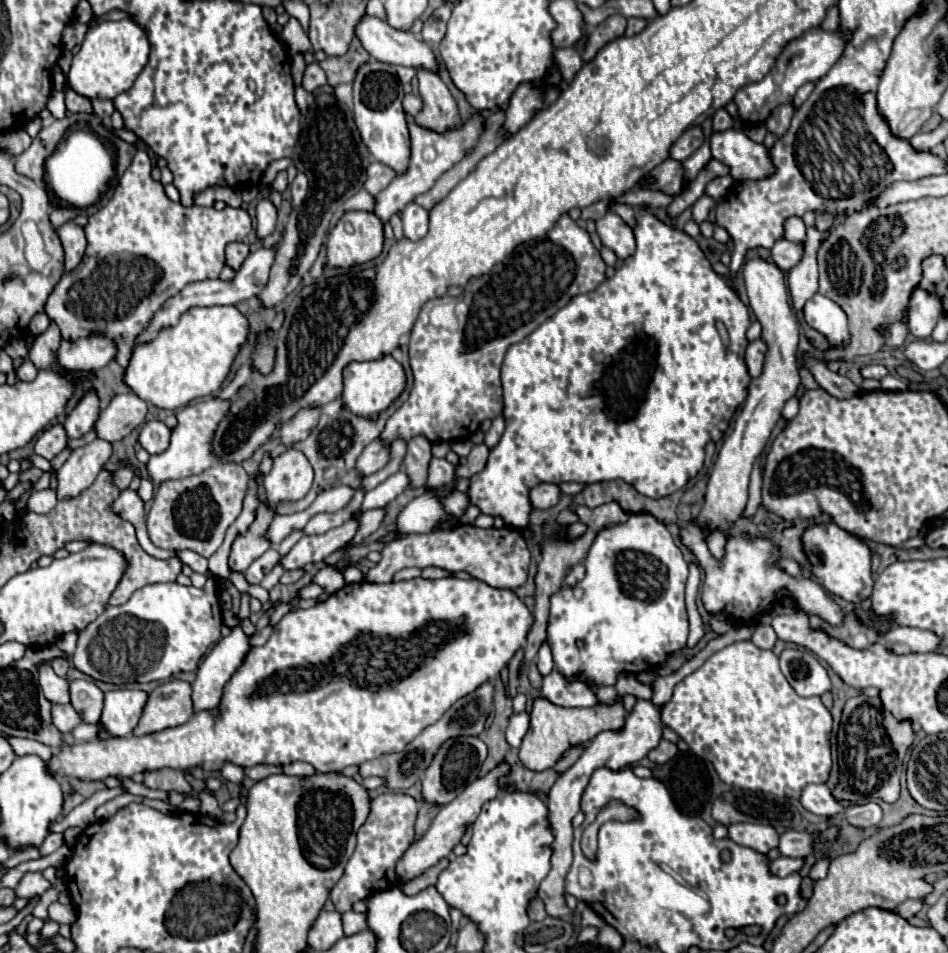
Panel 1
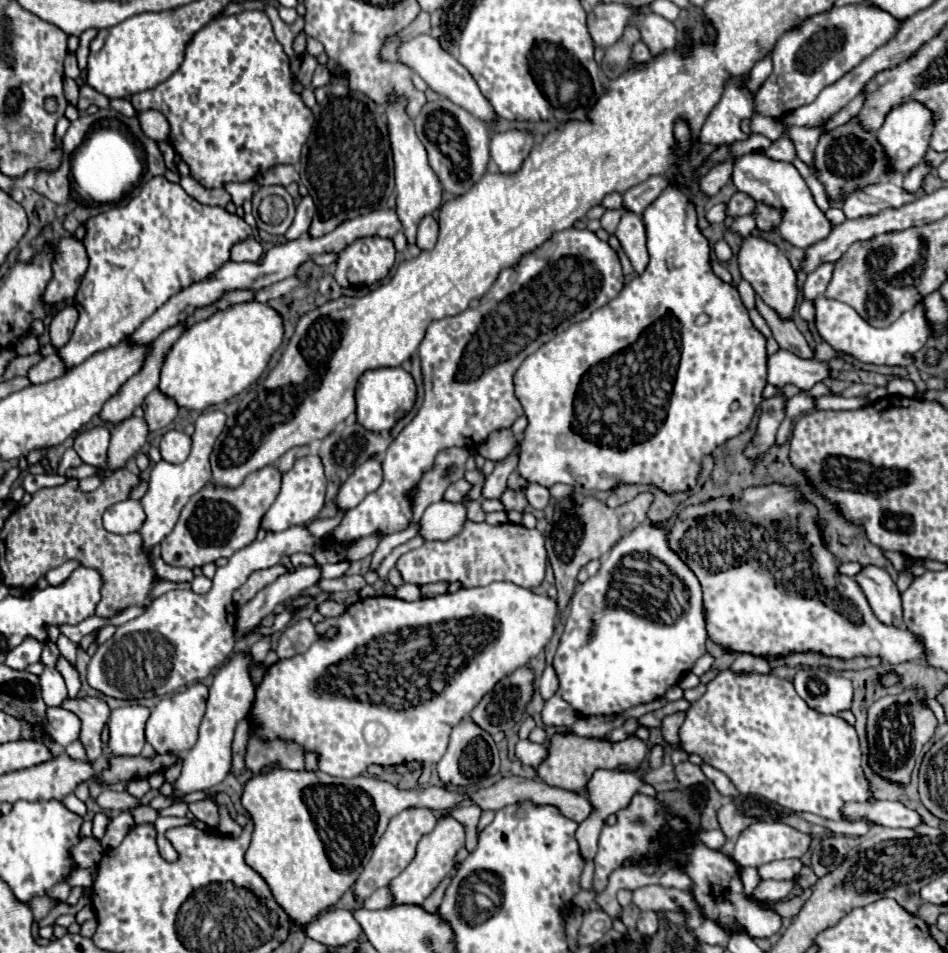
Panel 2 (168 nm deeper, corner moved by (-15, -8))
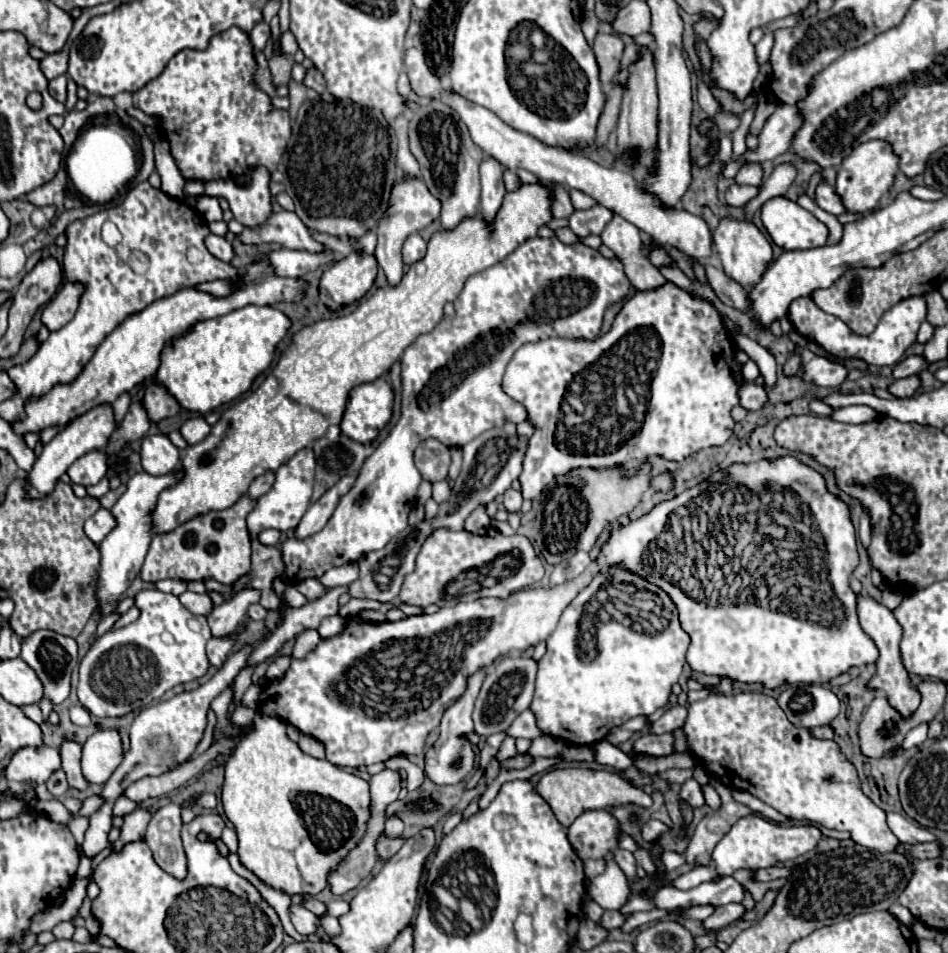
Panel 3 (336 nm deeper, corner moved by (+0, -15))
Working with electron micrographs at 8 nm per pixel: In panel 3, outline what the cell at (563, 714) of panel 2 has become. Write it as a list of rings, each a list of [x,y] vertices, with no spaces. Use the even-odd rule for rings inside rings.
[[[527,709],[521,715],[517,715],[517,719],[509,725],[509,729],[505,731],[509,737],[525,737],[525,739],[535,739],[541,735],[541,731],[537,731],[537,723],[533,719],[533,713]]]

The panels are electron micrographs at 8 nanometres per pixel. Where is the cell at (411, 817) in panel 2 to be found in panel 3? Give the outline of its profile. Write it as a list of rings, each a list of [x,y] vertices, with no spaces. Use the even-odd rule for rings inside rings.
[[[381,835],[381,839],[377,841],[377,855],[383,861],[387,861],[389,857],[393,857],[401,849],[401,845],[403,845],[403,841],[399,837],[397,839],[387,839],[385,835]]]

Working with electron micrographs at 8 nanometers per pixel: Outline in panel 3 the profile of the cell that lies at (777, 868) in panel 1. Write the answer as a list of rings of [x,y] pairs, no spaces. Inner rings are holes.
[[[729,903],[725,907],[717,907],[713,915],[709,915],[703,921],[703,929],[705,931],[717,931],[727,927],[729,923],[733,923],[735,919],[739,919],[745,913],[745,907],[741,903]]]

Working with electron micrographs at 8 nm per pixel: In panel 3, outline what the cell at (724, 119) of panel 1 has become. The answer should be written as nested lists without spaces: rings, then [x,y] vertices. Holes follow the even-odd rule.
[[[593,205],[591,209],[585,211],[573,211],[567,221],[569,221],[569,229],[583,239],[589,235],[601,235],[603,227],[609,223],[611,217],[613,213],[607,207]]]

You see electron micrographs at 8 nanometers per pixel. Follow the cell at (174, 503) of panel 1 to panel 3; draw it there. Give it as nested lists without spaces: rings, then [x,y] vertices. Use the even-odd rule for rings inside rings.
[[[243,495],[233,507],[225,511],[211,511],[207,515],[195,517],[173,533],[153,535],[149,553],[141,567],[141,579],[145,583],[157,583],[161,579],[177,581],[205,581],[213,577],[223,585],[235,583],[249,571],[251,565],[251,539],[247,531],[245,517],[255,507],[255,501]]]

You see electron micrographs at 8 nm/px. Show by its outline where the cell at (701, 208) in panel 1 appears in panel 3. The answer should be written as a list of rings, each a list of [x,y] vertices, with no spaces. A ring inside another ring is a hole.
[[[731,185],[727,189],[727,195],[725,195],[725,201],[727,205],[731,207],[743,207],[747,205],[753,197],[757,195],[757,187],[751,187],[751,185]]]

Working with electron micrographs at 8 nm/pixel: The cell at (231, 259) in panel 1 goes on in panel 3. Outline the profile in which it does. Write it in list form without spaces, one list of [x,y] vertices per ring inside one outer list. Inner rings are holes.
[[[209,233],[207,239],[205,239],[205,245],[207,245],[207,249],[209,249],[217,259],[221,259],[221,261],[225,261],[225,263],[229,263],[229,261],[233,259],[233,247],[231,247],[231,243],[229,243],[225,237],[219,237],[219,235]]]

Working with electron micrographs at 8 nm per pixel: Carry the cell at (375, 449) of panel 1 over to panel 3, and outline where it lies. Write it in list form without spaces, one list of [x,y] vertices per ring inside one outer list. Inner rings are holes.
[[[351,475],[342,477],[319,501],[315,501],[307,509],[307,513],[303,515],[299,525],[295,527],[295,539],[307,539],[307,537],[315,535],[315,533],[319,533],[325,527],[325,523],[329,521],[331,513],[335,511],[341,495],[345,495],[345,491],[349,491],[349,487],[353,483],[355,483],[355,479]]]

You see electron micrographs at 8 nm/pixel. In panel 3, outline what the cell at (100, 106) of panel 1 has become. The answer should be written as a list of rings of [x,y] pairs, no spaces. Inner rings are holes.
[[[65,75],[55,77],[55,79],[49,81],[49,87],[47,87],[49,95],[55,97],[57,101],[61,101],[61,103],[65,103],[65,99],[67,99],[67,83],[63,79],[67,79],[67,77]]]

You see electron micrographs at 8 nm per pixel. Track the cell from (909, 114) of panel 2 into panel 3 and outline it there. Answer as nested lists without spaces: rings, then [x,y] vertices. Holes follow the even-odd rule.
[[[881,141],[863,143],[849,157],[843,159],[837,171],[835,193],[841,197],[843,207],[849,213],[867,215],[879,207],[883,195],[891,189],[895,181],[895,173],[897,173],[897,157],[893,155],[893,151],[889,151],[889,143],[881,143]]]

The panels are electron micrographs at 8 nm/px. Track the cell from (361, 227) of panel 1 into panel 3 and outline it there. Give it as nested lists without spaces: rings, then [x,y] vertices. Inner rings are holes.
[[[351,253],[349,257],[333,263],[321,277],[319,295],[327,309],[337,311],[361,299],[375,281],[377,261],[367,253]]]

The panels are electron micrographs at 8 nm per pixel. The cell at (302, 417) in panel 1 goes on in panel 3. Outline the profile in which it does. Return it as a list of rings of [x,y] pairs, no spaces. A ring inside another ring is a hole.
[[[267,471],[265,475],[259,475],[259,477],[251,483],[247,495],[249,495],[251,499],[259,499],[261,495],[265,495],[265,493],[269,491],[269,487],[273,485],[273,481],[275,481],[275,475],[273,475],[271,471]]]

